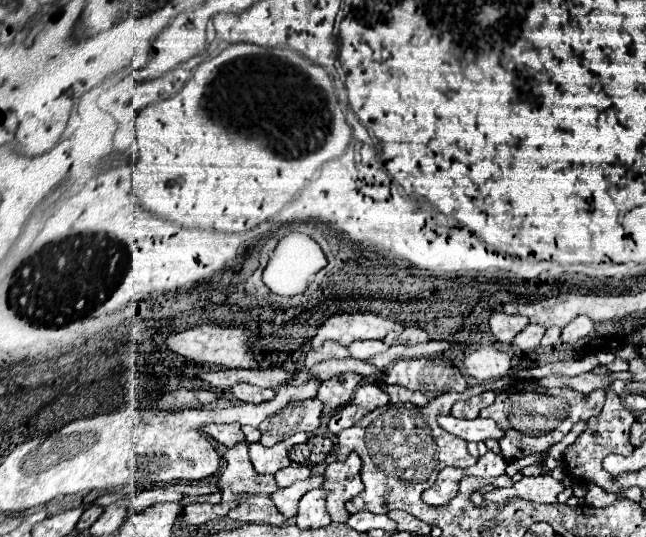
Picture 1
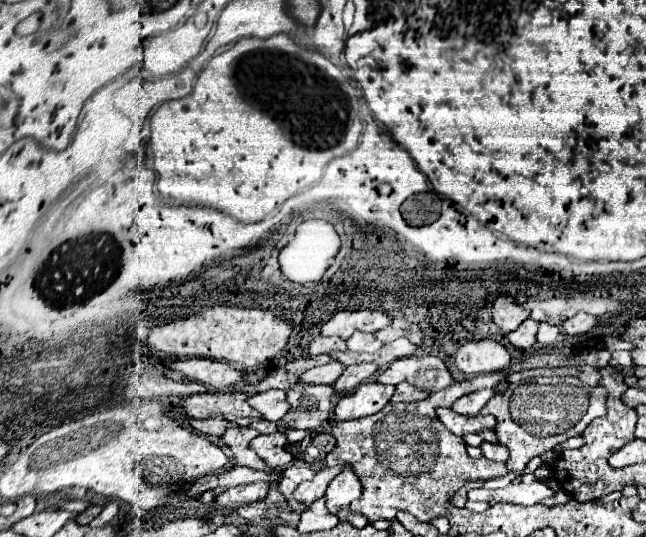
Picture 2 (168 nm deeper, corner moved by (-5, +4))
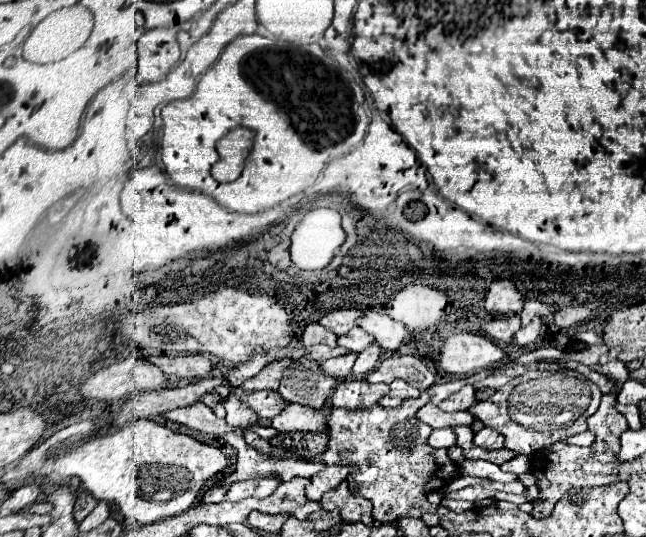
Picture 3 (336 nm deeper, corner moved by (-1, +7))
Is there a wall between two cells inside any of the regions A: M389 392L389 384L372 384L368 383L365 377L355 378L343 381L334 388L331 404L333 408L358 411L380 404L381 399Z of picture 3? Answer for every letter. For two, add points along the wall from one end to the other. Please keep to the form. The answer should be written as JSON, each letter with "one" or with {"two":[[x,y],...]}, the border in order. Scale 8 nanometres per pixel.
{"A":"one"}

